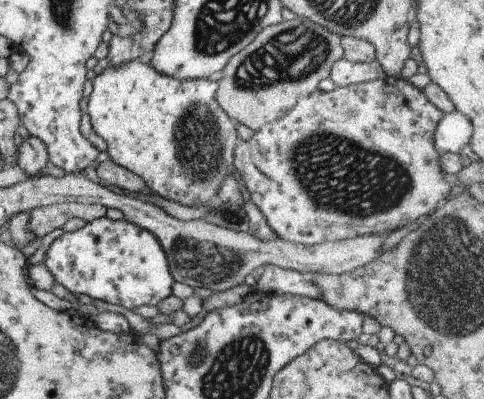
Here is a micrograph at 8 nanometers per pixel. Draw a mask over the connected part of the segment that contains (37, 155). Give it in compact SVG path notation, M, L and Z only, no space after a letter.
M31 135L16 141L16 165L22 169L26 177L32 179L45 172L49 165L49 157L44 144Z

